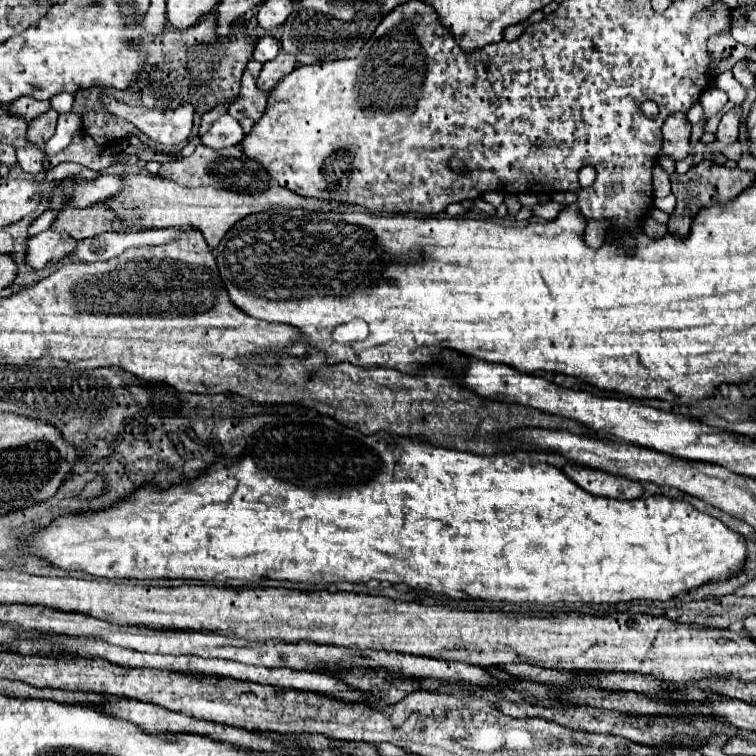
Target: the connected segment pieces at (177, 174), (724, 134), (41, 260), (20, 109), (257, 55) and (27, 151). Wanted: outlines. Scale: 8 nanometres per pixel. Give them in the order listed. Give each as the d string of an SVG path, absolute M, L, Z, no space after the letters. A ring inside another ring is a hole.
M196 146L196 150L188 158L164 162L160 166L158 176L172 180L184 188L196 188L196 186L208 184L208 186L216 186L216 188L224 188L232 192L262 192L268 188L272 180L264 172L264 168L256 160L246 158L238 146L222 148L222 150L212 150L208 146Z
M734 110L728 112L720 122L720 132L716 132L716 140L724 144L738 140L738 126L740 126L740 116Z
M44 230L38 236L28 240L26 264L34 272L42 270L48 260L70 256L74 252L76 244L78 244L78 240L74 240L66 234L58 234L54 230Z
M18 98L16 102L12 102L8 106L8 110L12 110L14 116L24 116L26 120L34 120L36 116L40 116L42 112L50 110L50 102L38 102L34 98Z
M260 36L260 38L256 40L256 46L254 46L254 52L252 52L252 58L264 64L264 62L276 58L278 50L280 50L280 46L278 46L278 42L276 42L272 36Z
M28 144L24 148L18 148L16 150L18 154L18 166L26 172L26 174L38 174L42 172L42 158L44 158L44 152L36 146L36 144Z

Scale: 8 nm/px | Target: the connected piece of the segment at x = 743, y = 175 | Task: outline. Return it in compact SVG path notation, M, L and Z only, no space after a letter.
M704 160L696 166L692 166L686 174L672 174L670 180L672 180L672 194L678 198L678 204L676 204L676 210L670 214L668 232L678 234L678 236L688 236L690 222L698 214L700 206L708 206L712 202L728 202L728 200L736 198L742 190L746 190L750 184L754 184L754 174L738 170L738 168L730 170L726 166L718 166L710 160Z

